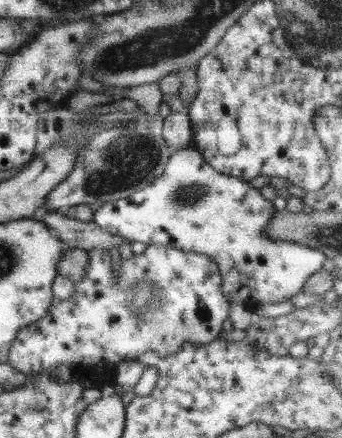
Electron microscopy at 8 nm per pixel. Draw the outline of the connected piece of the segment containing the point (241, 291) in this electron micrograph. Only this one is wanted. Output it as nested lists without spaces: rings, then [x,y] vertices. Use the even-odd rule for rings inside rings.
[[[184,147],[174,151],[167,160],[164,172],[142,190],[126,198],[104,203],[94,212],[93,222],[126,241],[143,242],[145,245],[163,245],[206,254],[219,265],[223,280],[223,296],[229,303],[246,306],[253,311],[264,304],[282,303],[303,291],[308,278],[319,272],[326,263],[326,256],[316,248],[284,240],[271,240],[267,236],[268,224],[278,210],[273,202],[264,198],[249,181],[224,174],[204,160],[195,148]]]

